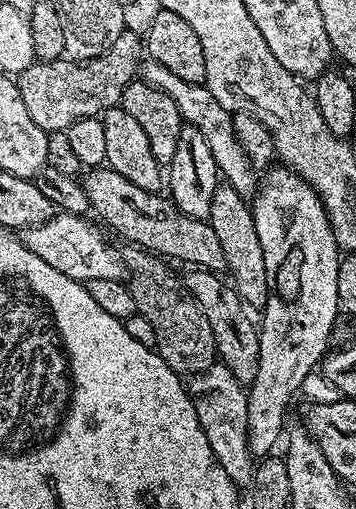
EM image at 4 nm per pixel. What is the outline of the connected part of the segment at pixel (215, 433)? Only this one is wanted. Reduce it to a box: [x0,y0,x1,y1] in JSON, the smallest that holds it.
[187,364,255,488]

